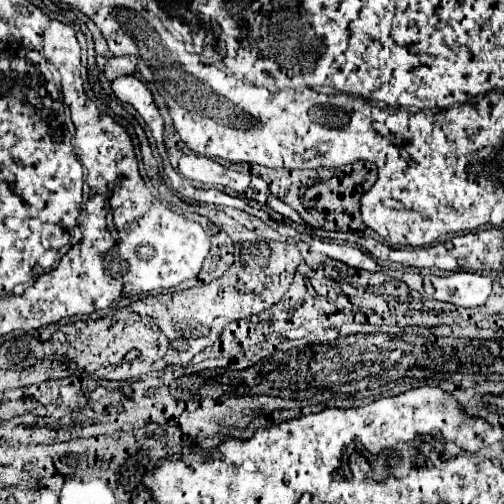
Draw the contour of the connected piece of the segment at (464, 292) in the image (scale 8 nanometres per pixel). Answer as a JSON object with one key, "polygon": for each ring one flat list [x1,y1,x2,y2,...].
{"polygon":[[460,271,446,277,426,275,426,295,458,307,480,307,492,293,492,279,474,271]]}

